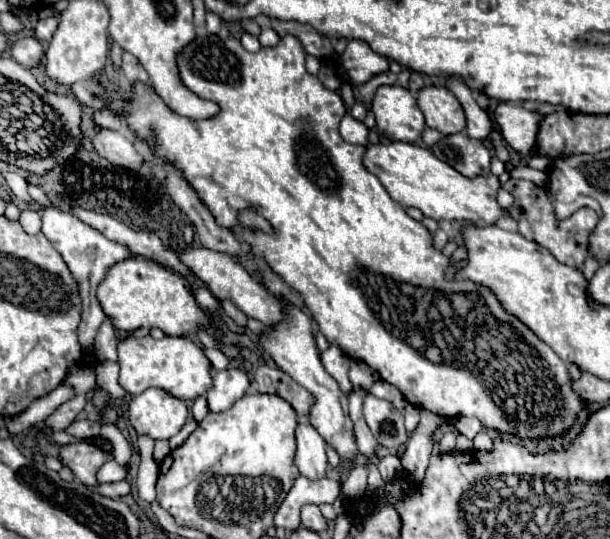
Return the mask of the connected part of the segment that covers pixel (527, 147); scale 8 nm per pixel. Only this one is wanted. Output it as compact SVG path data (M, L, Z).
M503 103L497 109L497 123L503 131L507 145L517 151L521 157L535 155L537 147L537 131L543 115L537 111L527 111L521 107L513 107L511 103Z

